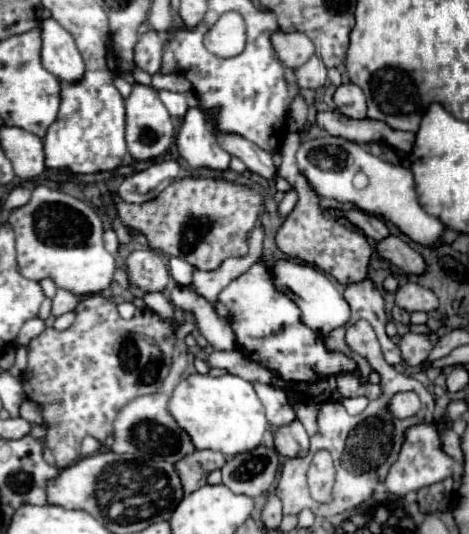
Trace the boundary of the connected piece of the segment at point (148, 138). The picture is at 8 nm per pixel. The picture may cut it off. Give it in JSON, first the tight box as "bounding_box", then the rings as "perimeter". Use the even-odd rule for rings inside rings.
{"bounding_box":[125,83,175,161],"perimeter":[[[135,83],[129,99],[125,99],[125,111],[127,111],[125,141],[127,141],[127,149],[133,155],[133,159],[145,161],[145,159],[153,159],[153,157],[159,157],[161,153],[165,153],[173,141],[175,125],[171,121],[169,111],[161,103],[157,91],[153,87]]]}

